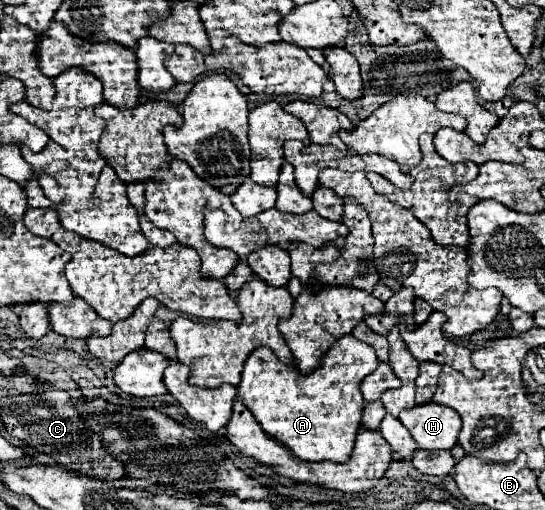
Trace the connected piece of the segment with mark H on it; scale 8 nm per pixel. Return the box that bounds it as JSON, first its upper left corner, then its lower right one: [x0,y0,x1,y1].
[398,401,462,451]

